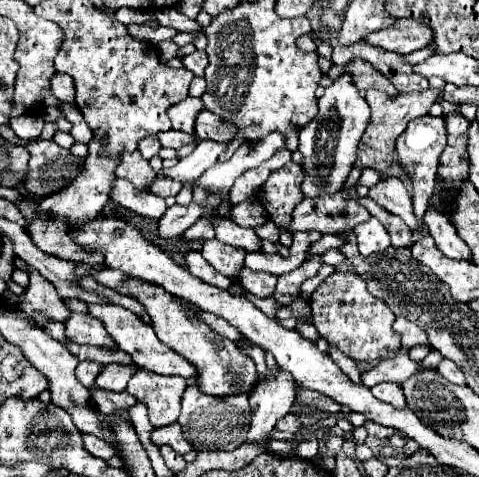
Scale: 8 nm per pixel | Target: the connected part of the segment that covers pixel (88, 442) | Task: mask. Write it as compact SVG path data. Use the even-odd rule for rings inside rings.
M84 435L84 449L90 451L94 457L100 457L104 461L108 461L110 457L114 457L114 447L110 447L104 439L98 439L94 435Z

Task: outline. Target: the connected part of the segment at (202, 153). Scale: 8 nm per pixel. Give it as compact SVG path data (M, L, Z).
M198 141L198 147L172 169L162 169L158 175L166 175L172 179L178 179L180 183L192 183L198 179L210 165L214 165L222 151L226 151L228 145L220 141Z

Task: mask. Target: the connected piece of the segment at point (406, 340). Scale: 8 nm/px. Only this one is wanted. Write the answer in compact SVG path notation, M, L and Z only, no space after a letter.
M398 317L394 321L394 331L400 333L404 351L408 351L414 345L428 345L428 335L424 333L424 329L420 329L416 323L412 323L412 321L404 319L404 317Z

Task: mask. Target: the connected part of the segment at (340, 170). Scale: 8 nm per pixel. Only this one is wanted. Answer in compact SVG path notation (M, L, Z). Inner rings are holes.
M342 73L334 79L332 85L326 87L324 95L318 99L320 111L318 115L300 131L300 151L304 155L304 181L302 191L304 197L318 197L324 193L336 193L342 189L354 161L358 141L368 125L370 109L368 103L362 101L358 89L352 85L352 75Z

